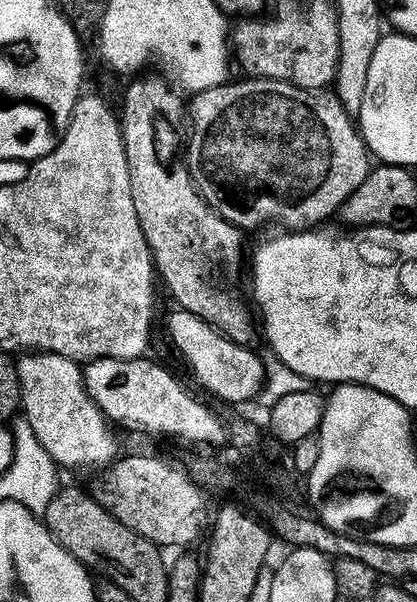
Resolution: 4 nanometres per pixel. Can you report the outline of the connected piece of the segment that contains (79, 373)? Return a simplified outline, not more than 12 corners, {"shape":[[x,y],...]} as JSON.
{"shape":[[24,352],[23,421],[57,467],[116,461],[81,363]]}

